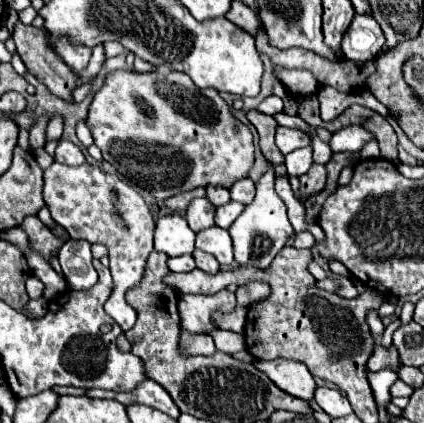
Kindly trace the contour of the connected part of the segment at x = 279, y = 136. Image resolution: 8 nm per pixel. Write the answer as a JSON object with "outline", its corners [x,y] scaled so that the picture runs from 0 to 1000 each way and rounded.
{"outline":[[[656,298],[651,307],[651,345],[660,350],[665,364],[679,364],[698,350],[712,350],[712,336],[731,336],[731,322],[712,307],[698,303],[675,303],[675,298]]]}

